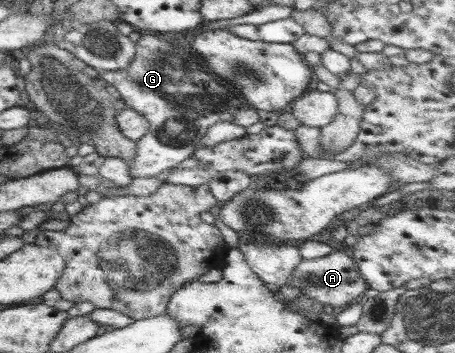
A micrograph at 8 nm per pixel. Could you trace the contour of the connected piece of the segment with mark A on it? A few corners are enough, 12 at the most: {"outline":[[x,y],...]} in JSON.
{"outline":[[352,258],[301,259],[286,286],[332,308],[368,289]]}

